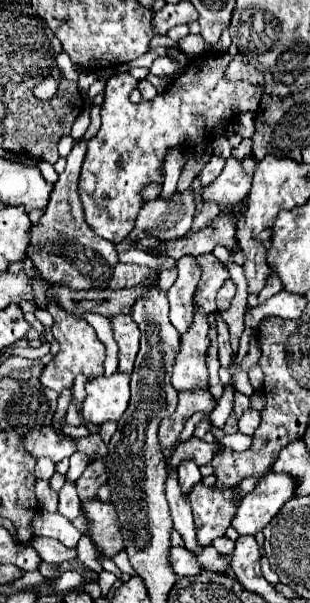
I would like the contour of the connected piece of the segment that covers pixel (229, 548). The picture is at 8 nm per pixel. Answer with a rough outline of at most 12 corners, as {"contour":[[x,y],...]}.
{"contour":[[226,535],[212,541],[220,555],[232,555],[234,541]]}

